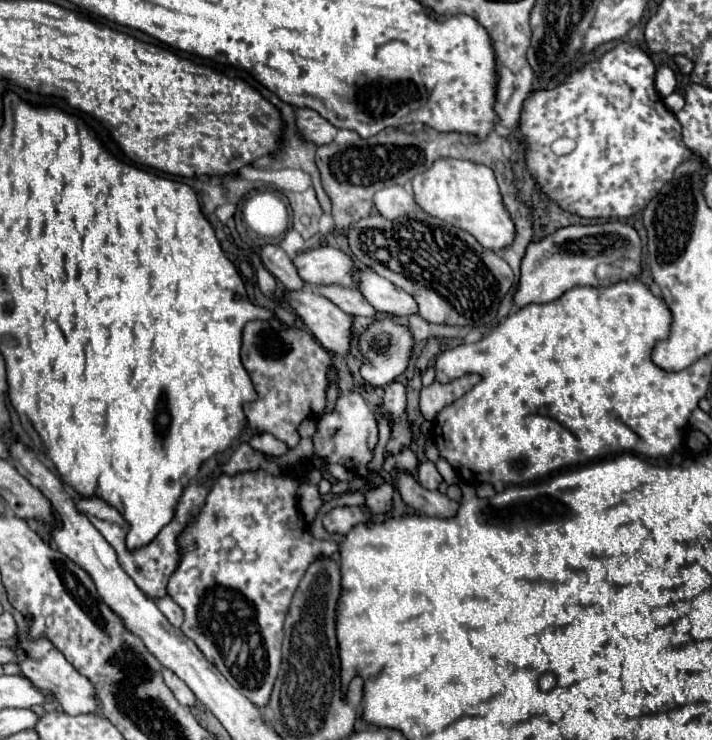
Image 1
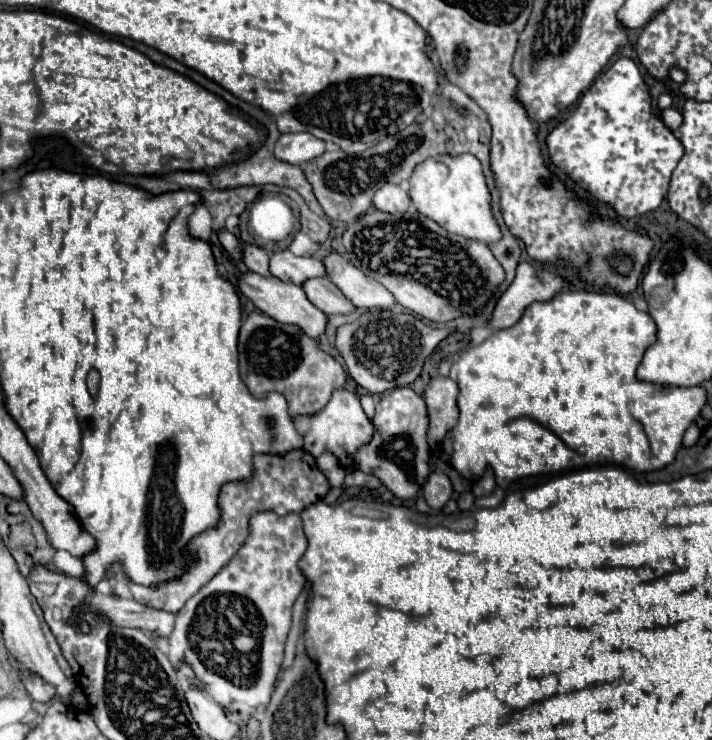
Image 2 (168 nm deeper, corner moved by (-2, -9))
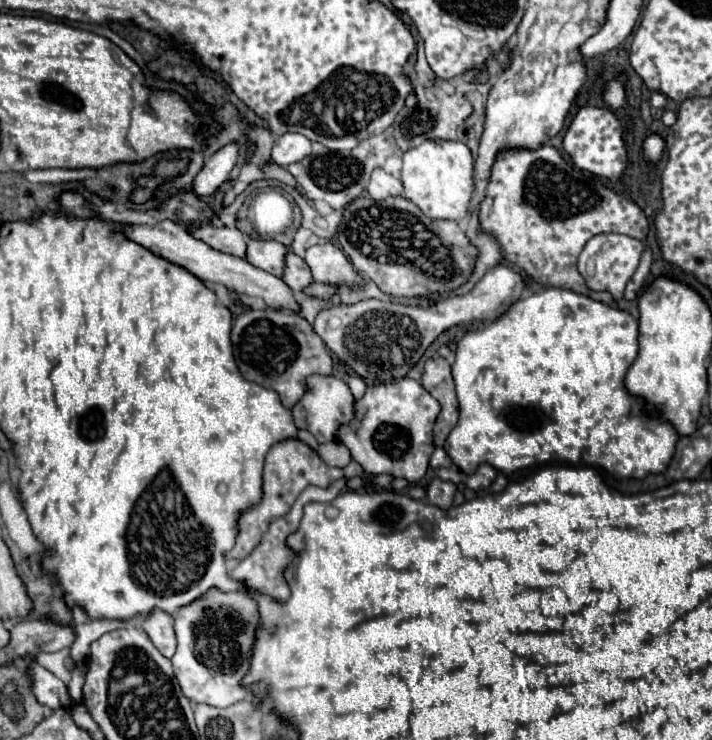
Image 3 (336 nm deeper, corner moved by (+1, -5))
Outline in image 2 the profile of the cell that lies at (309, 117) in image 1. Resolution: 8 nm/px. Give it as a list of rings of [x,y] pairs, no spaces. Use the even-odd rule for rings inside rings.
[[[307,132],[281,134],[281,138],[275,142],[277,160],[283,160],[293,166],[309,162],[309,160],[321,156],[323,152],[325,152],[325,142]]]

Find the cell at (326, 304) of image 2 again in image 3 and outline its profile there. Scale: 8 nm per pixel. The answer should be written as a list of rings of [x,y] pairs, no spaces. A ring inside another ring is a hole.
[[[298,254],[286,256],[286,272],[284,272],[282,280],[284,280],[294,292],[304,292],[304,290],[314,282],[308,264],[306,264]]]

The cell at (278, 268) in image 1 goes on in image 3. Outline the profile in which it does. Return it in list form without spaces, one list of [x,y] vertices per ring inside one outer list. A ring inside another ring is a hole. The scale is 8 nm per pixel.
[[[204,224],[198,226],[192,236],[200,238],[202,242],[206,242],[208,246],[212,246],[214,250],[244,258],[246,256],[246,238],[238,228],[214,228],[212,224]]]

